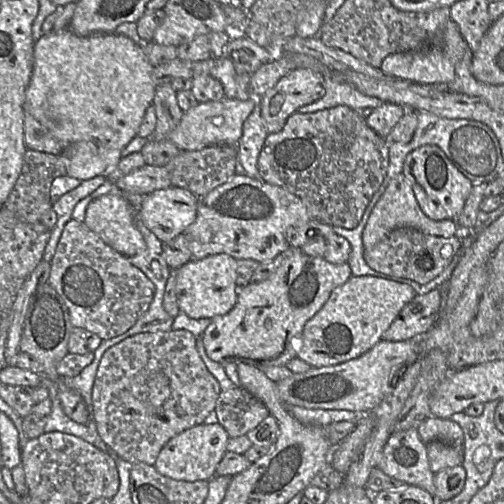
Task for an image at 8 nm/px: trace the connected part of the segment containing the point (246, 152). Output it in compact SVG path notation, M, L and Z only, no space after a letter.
M258 104L243 122L242 135L237 143L238 161L250 178L260 179L257 160L267 135Z

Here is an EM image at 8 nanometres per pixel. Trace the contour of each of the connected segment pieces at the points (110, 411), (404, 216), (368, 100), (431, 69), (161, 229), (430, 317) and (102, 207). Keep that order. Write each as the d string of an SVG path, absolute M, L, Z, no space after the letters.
M181 329L155 333L140 333L112 346L103 354L92 388L91 416L99 437L119 458L132 464L143 462L154 466L160 451L170 439L191 427L204 423L207 416L215 409L220 393L220 385L201 359L197 350L197 338L191 332Z
M400 173L390 181L370 213L367 223L362 231L362 244L364 249L373 247L387 233L396 228L402 227L411 227L435 237L451 238L455 236L458 225L457 221L435 221L428 218L419 207L411 185L406 180L403 173Z
M342 74L324 75L325 94L318 101L298 108L297 113L314 113L335 106L343 105L352 110L375 109L381 100L362 94L346 82Z
M449 21L442 34L442 43L416 51L387 56L380 70L385 76L423 85L447 85L454 80L457 63L469 52L455 22Z
M179 187L156 190L144 196L140 218L162 243L167 243L195 221L198 199Z
M438 289L423 295L415 294L383 333L382 340L419 340L433 327L440 314L441 294Z
M102 195L87 206L83 222L107 245L126 257L140 254L146 243L135 227L130 204L116 195Z

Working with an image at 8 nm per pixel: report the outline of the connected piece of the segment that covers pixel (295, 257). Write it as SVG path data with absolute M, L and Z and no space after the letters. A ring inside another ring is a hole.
M288 247L282 255L282 263L271 276L264 281L238 288L235 306L228 313L211 319L201 335L201 341L212 361L220 364L245 363L258 369L285 365L297 356L298 342L305 323L321 309L331 292L352 276L348 262L332 264L321 257L308 256L300 248L294 247Z

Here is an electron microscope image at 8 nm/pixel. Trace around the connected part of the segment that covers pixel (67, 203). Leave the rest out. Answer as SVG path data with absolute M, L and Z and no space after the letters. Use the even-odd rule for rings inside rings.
M96 176L92 179L82 181L78 187L67 192L54 204L52 204L51 209L53 209L57 214L57 222L54 228L50 232L50 238L46 245L43 260L51 262L63 229L68 221L72 219L72 213L76 204L93 193L107 180L105 176Z

